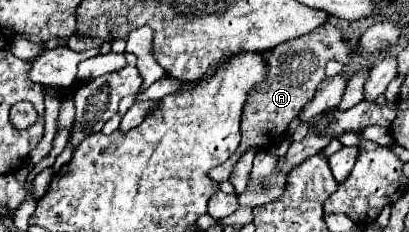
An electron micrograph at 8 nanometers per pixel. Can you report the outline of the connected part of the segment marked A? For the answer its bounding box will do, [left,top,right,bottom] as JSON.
[208,24,356,182]

